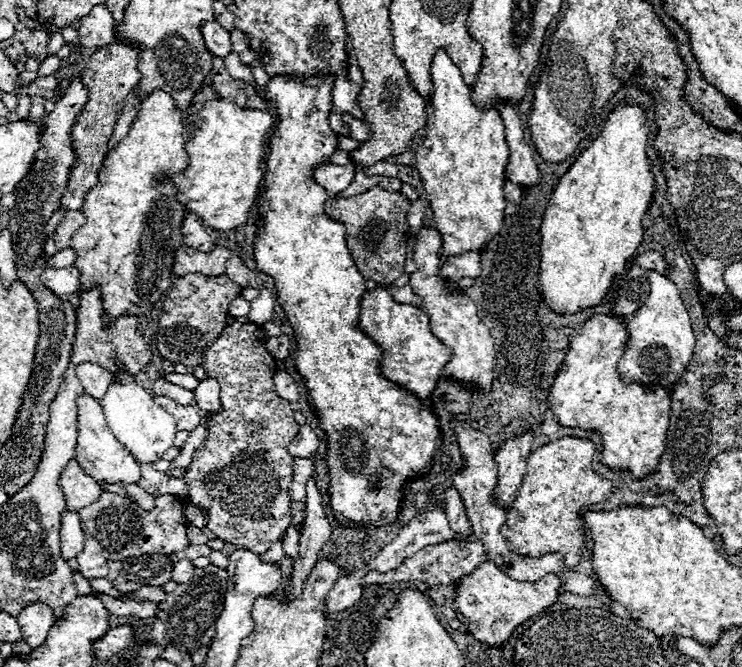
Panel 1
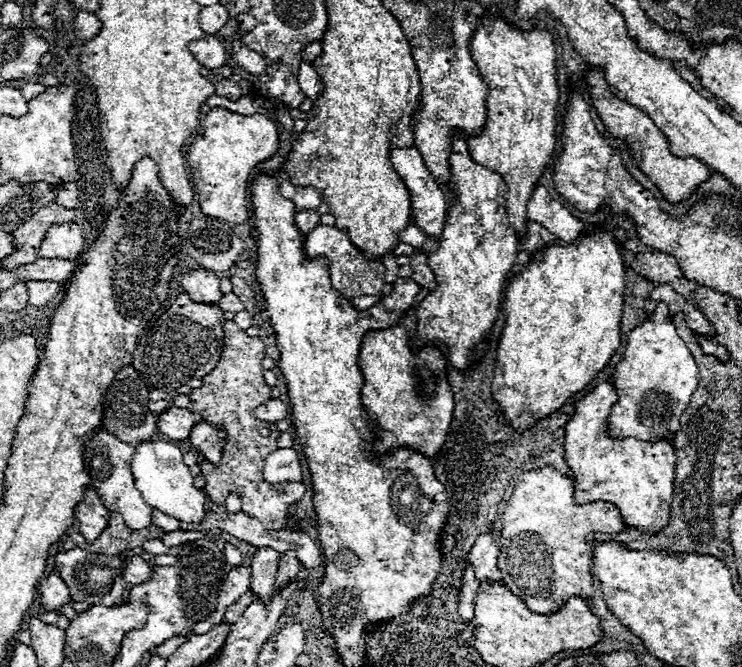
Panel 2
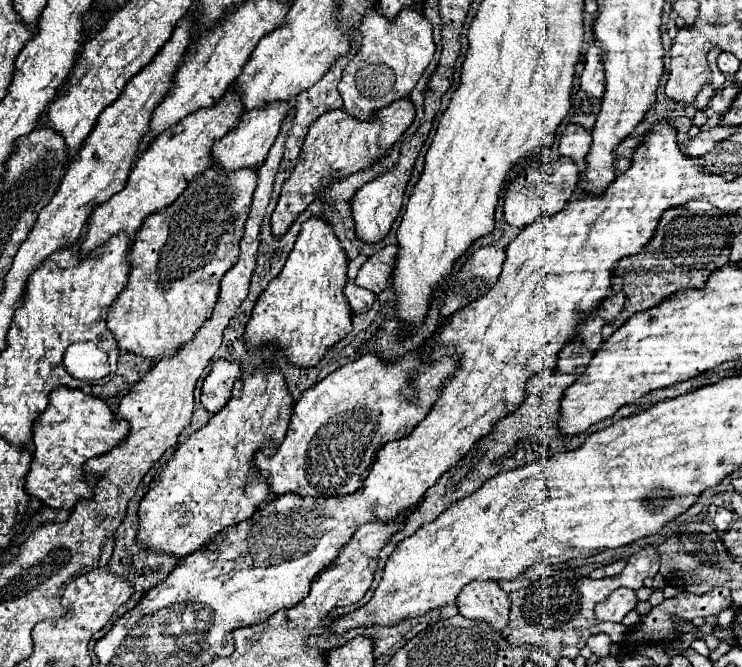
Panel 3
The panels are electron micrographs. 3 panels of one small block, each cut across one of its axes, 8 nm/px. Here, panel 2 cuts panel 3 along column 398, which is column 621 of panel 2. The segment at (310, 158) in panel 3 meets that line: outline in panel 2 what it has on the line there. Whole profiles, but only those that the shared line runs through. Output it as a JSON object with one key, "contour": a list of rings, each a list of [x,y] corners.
{"contour":[[[592,68],[588,78],[586,78],[588,86],[590,86],[590,98],[592,98],[592,104],[594,108],[598,110],[600,118],[604,120],[604,126],[606,130],[614,136],[614,138],[622,138],[626,140],[634,150],[636,154],[634,156],[634,162],[640,166],[640,170],[654,182],[658,184],[660,192],[664,194],[666,200],[678,204],[682,200],[686,200],[700,182],[704,182],[708,176],[710,176],[710,168],[702,162],[698,162],[698,158],[678,158],[670,152],[670,144],[668,144],[668,138],[662,134],[662,130],[652,122],[650,116],[646,116],[642,110],[630,106],[628,102],[622,102],[620,98],[616,98],[610,90],[608,90],[608,84],[604,82],[604,74],[600,68]]]}

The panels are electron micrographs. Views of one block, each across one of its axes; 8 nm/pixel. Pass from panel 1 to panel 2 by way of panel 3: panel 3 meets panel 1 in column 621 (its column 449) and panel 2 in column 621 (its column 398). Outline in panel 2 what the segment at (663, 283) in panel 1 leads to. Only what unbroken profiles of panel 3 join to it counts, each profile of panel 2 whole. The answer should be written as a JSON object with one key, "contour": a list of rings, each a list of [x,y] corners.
{"contour":[[[658,304],[648,322],[628,334],[628,346],[622,362],[614,370],[618,402],[608,418],[610,438],[640,438],[646,442],[662,440],[680,428],[680,416],[698,388],[698,366],[692,352],[678,336],[668,304]]]}

